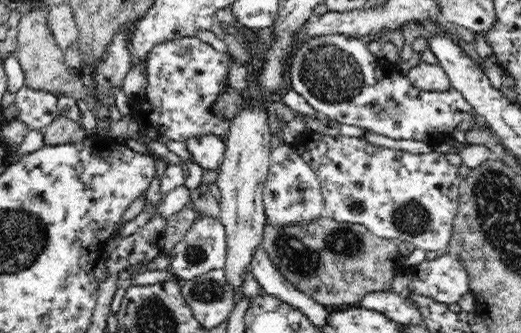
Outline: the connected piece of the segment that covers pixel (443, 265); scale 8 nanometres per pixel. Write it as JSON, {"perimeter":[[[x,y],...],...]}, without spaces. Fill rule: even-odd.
{"perimeter":[[[442,252],[434,260],[424,259],[410,270],[408,292],[424,295],[436,302],[450,305],[458,302],[464,294],[470,294],[470,277],[466,267],[458,259]]]}

